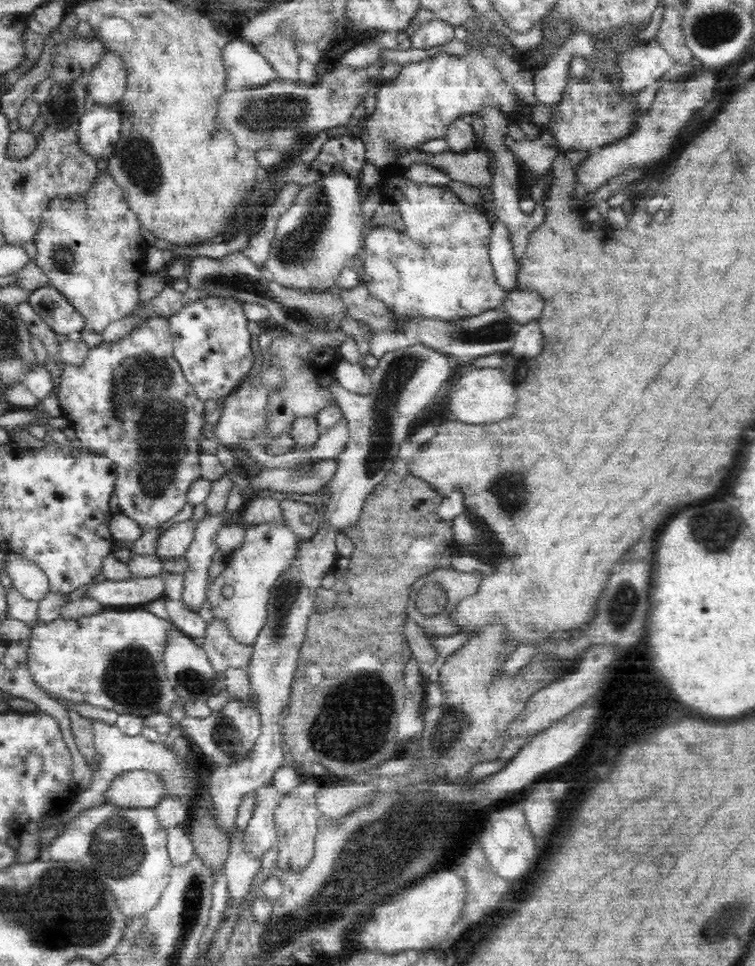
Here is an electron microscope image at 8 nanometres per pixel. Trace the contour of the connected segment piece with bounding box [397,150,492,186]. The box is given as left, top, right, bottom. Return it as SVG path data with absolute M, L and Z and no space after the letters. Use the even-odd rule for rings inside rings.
M450 150L436 155L426 152L408 154L399 158L397 166L405 170L411 164L426 164L453 180L482 186L492 179L491 162L491 158L485 153L464 154Z

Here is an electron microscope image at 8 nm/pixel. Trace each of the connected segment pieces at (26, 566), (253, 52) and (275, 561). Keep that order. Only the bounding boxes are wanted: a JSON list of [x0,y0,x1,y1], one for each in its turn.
[[8,554,51,600],[224,40,286,92],[208,516,307,644]]

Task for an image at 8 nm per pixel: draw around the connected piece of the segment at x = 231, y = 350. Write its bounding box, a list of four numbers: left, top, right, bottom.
[167,298,254,404]

